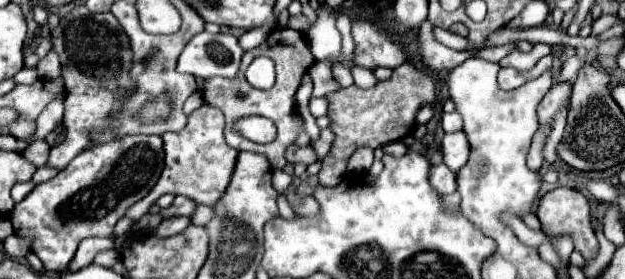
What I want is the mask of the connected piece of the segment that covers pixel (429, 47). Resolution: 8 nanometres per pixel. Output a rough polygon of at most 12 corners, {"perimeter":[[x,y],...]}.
{"perimeter":[[421,25],[421,61],[433,71],[461,65],[471,51],[453,51]]}

